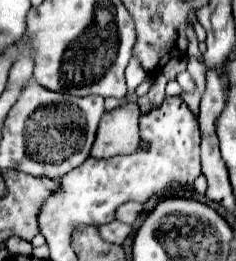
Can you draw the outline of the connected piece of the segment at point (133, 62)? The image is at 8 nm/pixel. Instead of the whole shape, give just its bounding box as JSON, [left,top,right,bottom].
[125,57,147,92]

